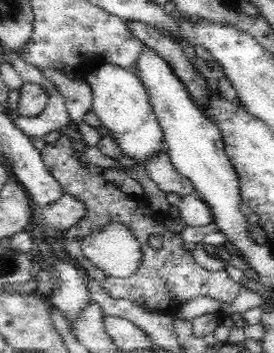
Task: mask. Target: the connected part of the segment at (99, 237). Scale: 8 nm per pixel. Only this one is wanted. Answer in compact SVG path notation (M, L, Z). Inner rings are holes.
M121 222L100 226L80 241L81 250L103 274L128 278L142 263L142 250L132 231Z

